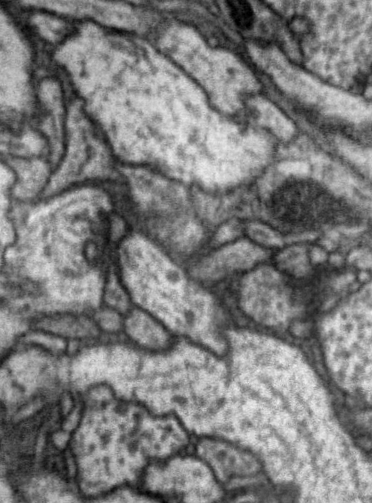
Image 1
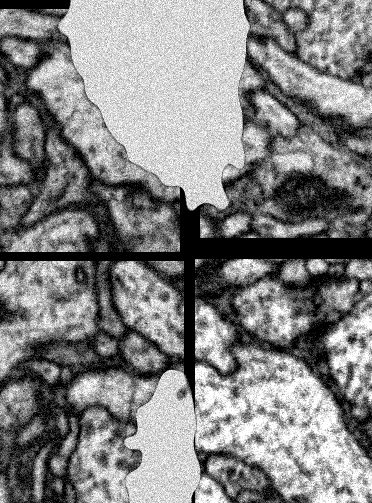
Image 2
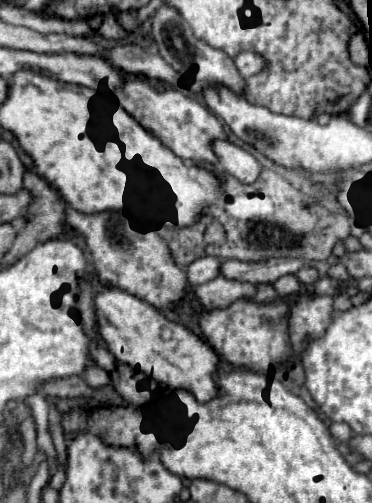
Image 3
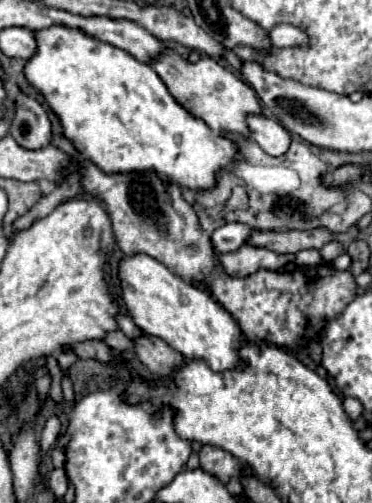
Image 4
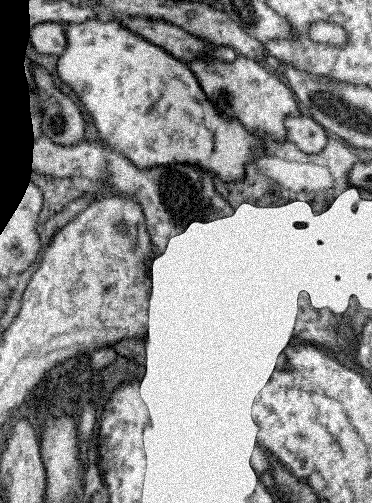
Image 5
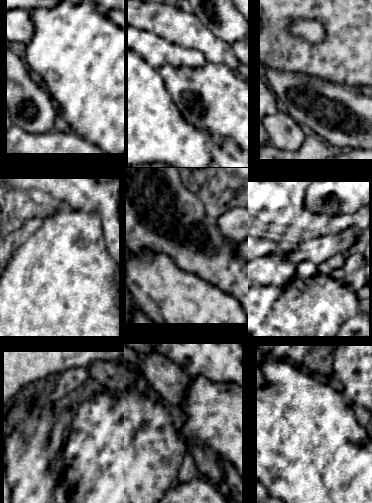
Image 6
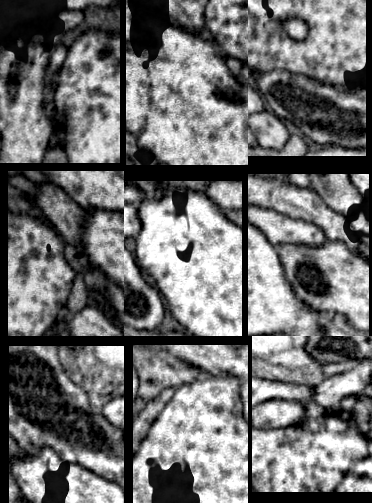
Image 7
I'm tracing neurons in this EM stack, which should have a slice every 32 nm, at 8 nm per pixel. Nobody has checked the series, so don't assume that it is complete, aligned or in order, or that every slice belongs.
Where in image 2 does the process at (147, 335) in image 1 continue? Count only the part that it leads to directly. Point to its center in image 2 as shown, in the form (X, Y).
(146, 359)

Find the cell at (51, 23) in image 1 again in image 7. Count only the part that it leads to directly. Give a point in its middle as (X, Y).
(124, 221)

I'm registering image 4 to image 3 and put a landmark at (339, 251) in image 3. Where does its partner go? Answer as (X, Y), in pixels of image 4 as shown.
(362, 228)

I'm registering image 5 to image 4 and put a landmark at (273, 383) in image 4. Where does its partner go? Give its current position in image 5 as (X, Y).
(308, 379)

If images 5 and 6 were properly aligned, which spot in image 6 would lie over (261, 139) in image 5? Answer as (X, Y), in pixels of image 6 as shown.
(230, 142)

